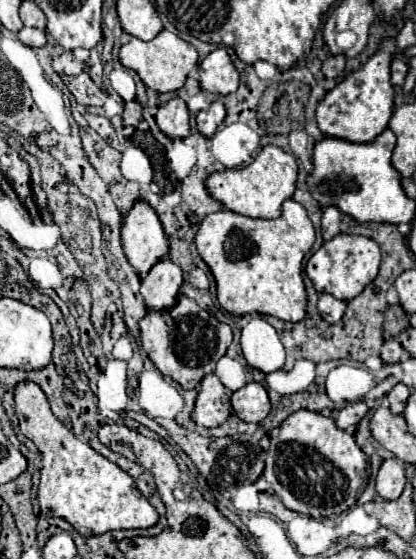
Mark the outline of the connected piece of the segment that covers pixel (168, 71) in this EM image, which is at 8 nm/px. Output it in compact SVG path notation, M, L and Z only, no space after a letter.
M162 29L152 41L142 41L142 39L130 37L130 41L120 47L118 57L120 57L120 63L124 67L136 71L138 77L144 81L144 85L148 89L154 89L156 93L180 89L184 85L188 73L198 65L196 49L166 29Z

